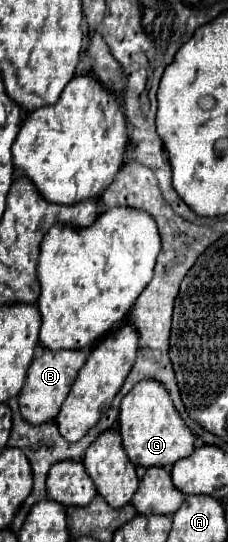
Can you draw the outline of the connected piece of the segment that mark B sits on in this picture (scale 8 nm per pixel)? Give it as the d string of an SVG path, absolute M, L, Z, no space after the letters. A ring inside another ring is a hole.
M42 349L42 353L36 353L34 363L30 365L30 371L26 375L26 383L18 395L20 413L30 425L42 425L42 423L56 419L84 361L86 361L84 351L56 351L56 353L52 353L52 351Z

